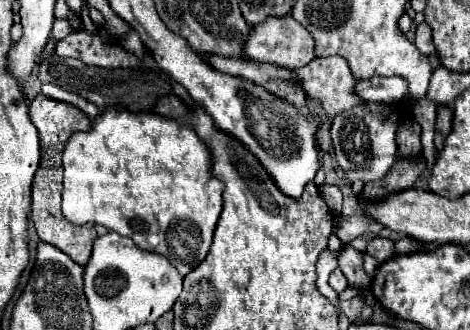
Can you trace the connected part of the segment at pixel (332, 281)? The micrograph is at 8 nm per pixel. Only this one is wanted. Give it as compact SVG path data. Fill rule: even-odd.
M335 269L335 271L331 273L331 277L329 277L329 285L331 285L337 293L341 293L341 291L347 287L347 279L345 279L345 275L343 275L341 269Z

